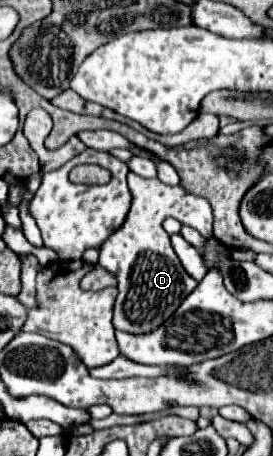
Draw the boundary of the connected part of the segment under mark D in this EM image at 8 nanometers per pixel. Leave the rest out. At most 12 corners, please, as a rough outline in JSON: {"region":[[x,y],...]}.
{"region":[[129,173],[125,225],[101,245],[113,327],[145,335],[197,287],[167,217],[211,237],[207,199]]}

